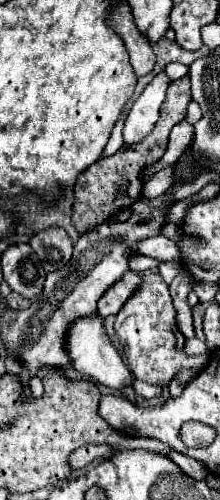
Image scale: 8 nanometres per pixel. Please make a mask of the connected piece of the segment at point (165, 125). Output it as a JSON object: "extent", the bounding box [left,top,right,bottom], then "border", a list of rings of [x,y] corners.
{"extent":[72,76,192,234],"border":[[[184,76],[182,82],[170,82],[166,100],[161,106],[160,117],[154,130],[142,142],[132,144],[132,146],[122,146],[116,154],[102,158],[98,164],[94,164],[92,168],[88,168],[88,172],[82,174],[82,178],[76,182],[76,188],[74,188],[76,200],[72,206],[72,224],[78,230],[78,234],[86,234],[88,230],[104,224],[114,214],[132,206],[142,196],[142,188],[144,188],[142,172],[146,166],[152,166],[152,164],[156,164],[156,160],[162,158],[166,144],[168,144],[168,134],[170,134],[172,126],[176,126],[178,122],[184,120],[186,106],[190,100],[192,100],[192,96],[190,96],[188,76]]]}

